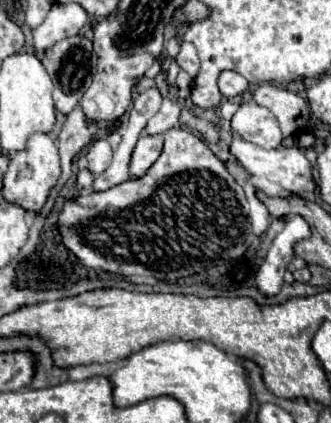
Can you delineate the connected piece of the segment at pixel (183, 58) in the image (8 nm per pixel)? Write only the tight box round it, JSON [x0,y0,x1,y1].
[176,42,200,80]

